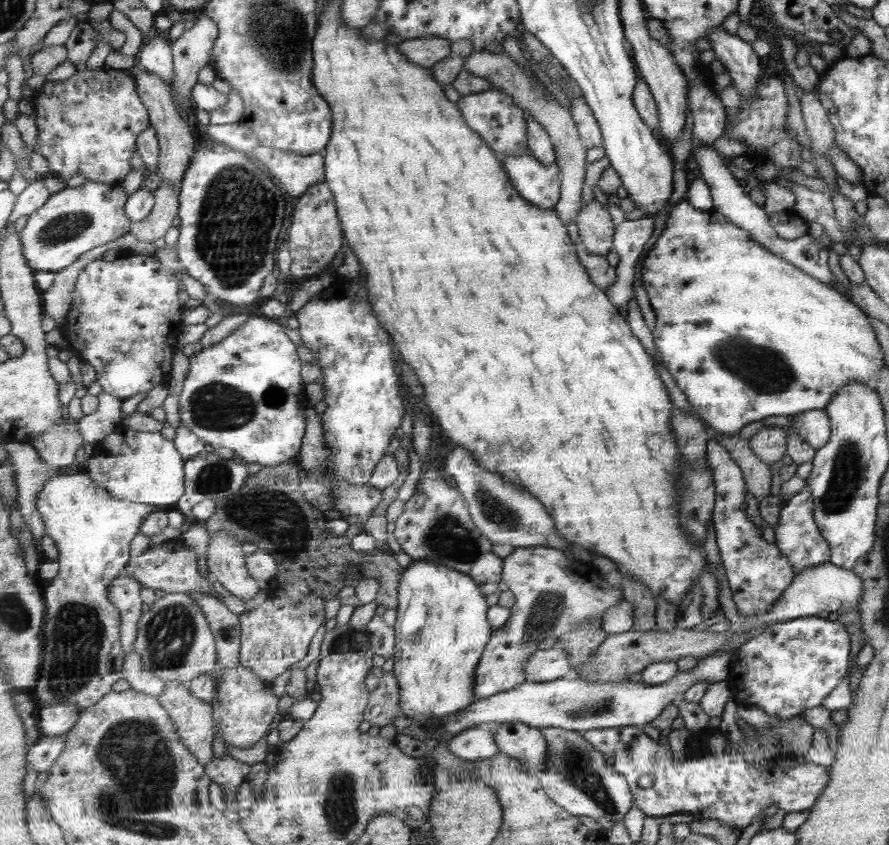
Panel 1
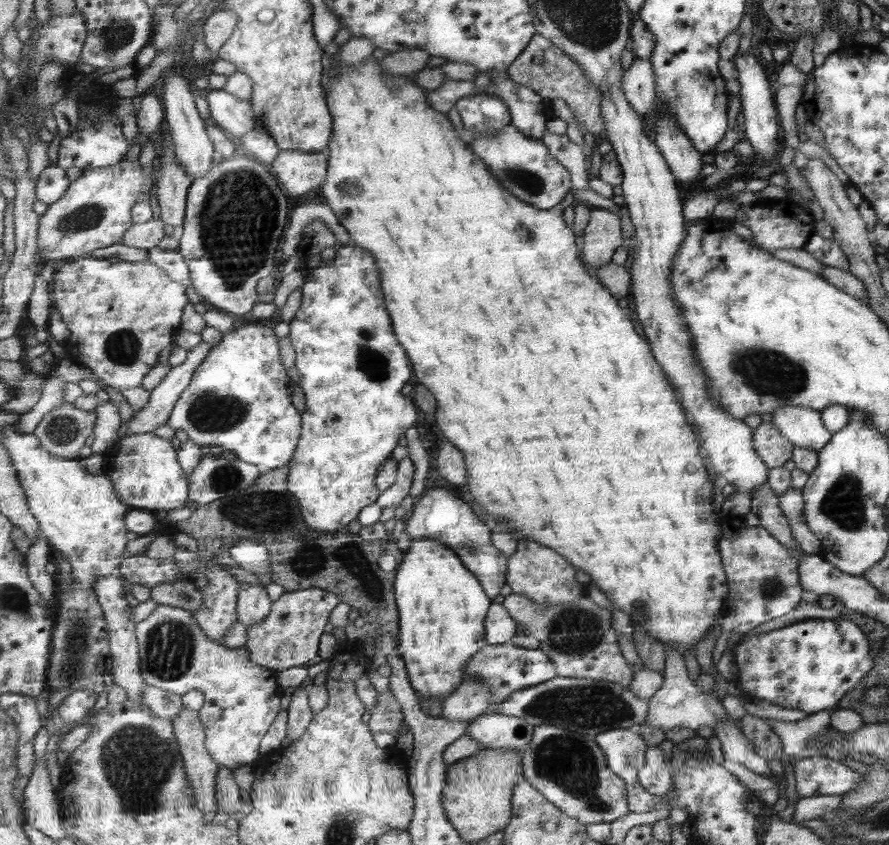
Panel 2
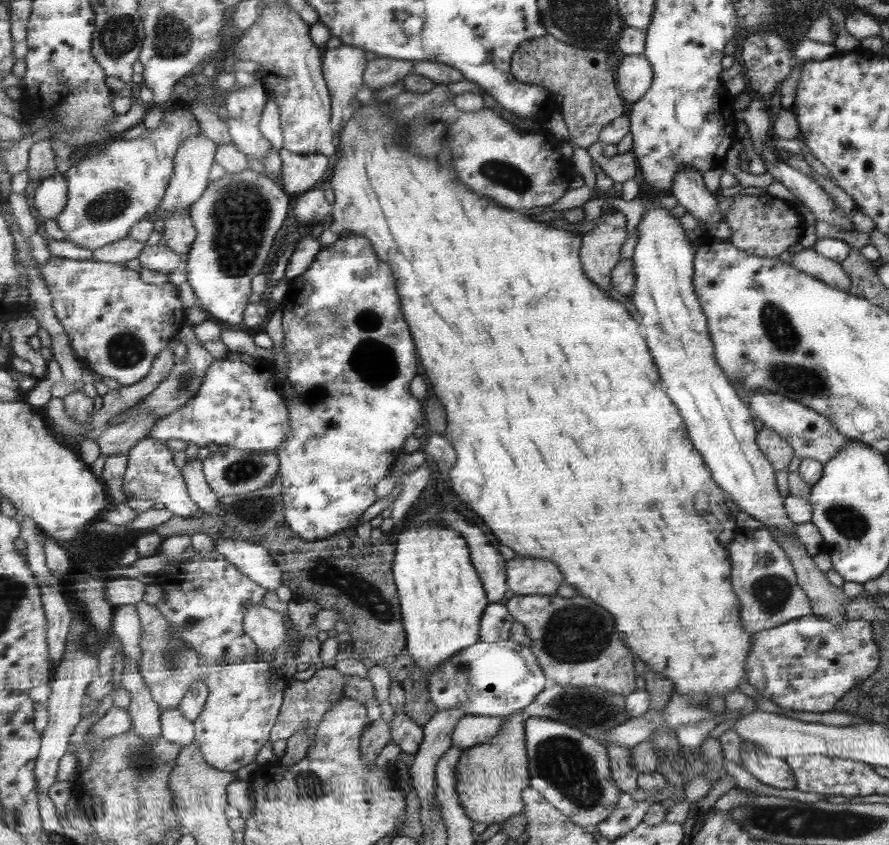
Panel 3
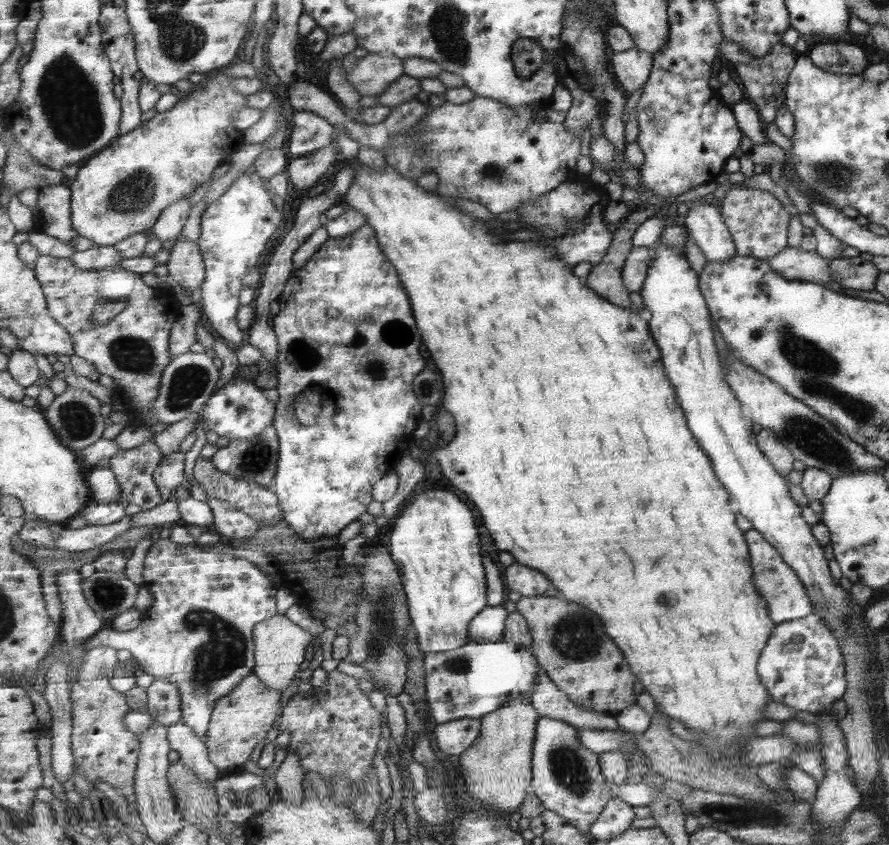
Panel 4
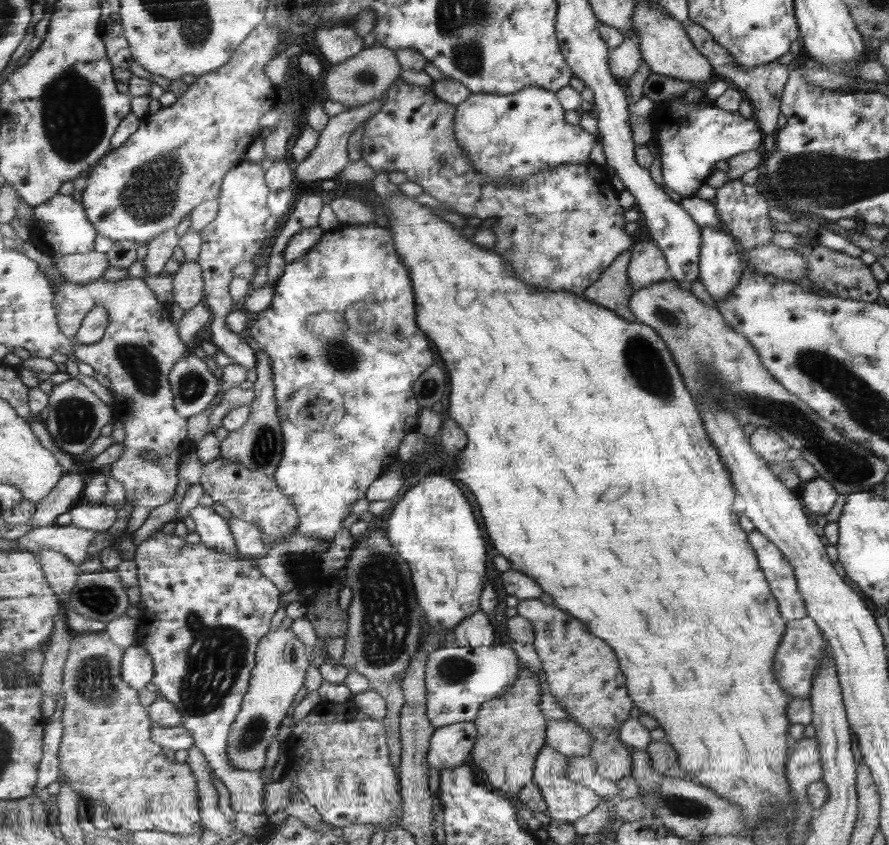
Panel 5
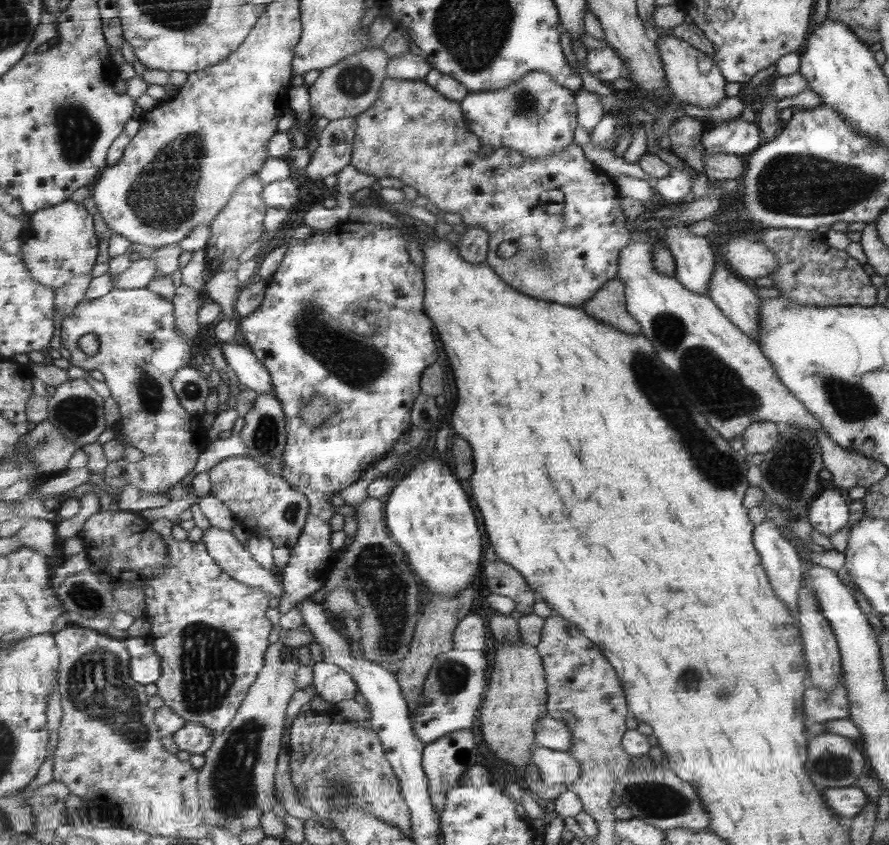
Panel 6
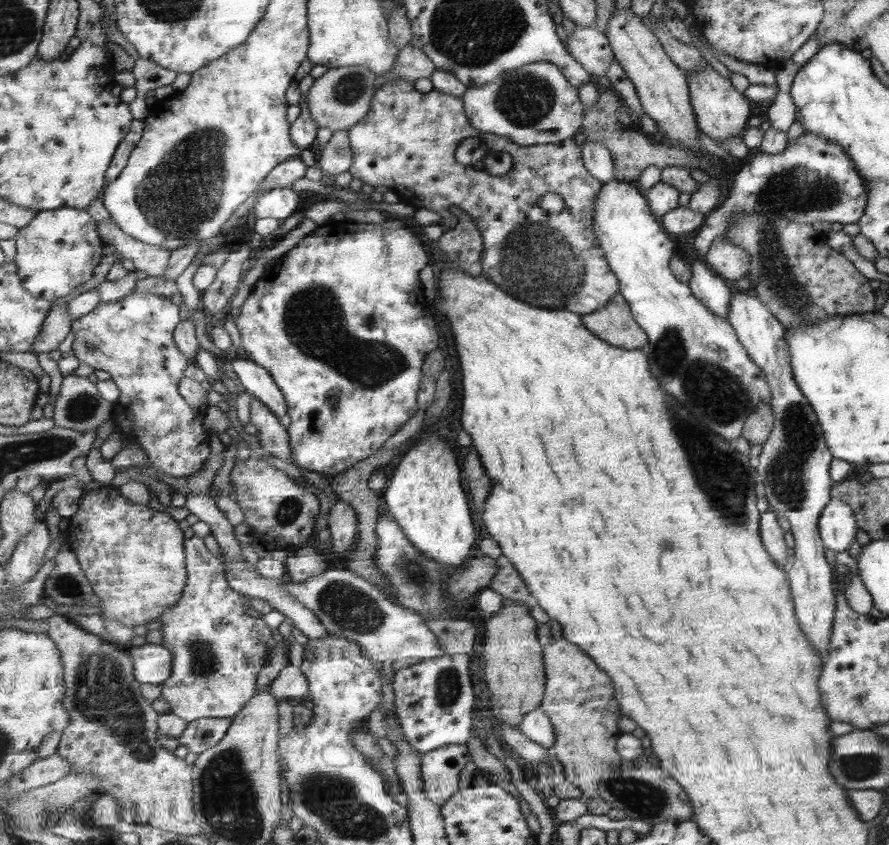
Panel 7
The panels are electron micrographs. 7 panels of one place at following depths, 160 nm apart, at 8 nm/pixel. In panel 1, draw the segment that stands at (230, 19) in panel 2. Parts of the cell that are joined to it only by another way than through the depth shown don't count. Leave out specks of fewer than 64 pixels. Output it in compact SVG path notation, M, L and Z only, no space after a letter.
M204 16L176 40L172 50L175 62L174 94L176 94L177 106L192 102L193 87L199 83L201 70L211 65L211 52L218 38L219 25L215 20Z

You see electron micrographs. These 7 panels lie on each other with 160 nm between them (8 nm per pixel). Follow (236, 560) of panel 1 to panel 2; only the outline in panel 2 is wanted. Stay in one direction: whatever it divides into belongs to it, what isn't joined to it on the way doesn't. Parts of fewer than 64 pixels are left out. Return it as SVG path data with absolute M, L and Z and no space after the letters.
M240 582L238 603L239 622L249 630L251 625L265 622L265 618L271 612L273 599L265 586L259 587L249 582Z

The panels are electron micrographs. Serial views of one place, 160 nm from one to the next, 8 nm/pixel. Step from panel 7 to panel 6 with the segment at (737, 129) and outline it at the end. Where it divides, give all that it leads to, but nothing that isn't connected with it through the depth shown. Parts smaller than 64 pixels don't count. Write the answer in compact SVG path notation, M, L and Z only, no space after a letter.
M669 31L659 35L653 41L655 41L655 45L660 50L661 63L664 64L664 74L667 77L667 83L674 100L680 100L705 109L709 108L709 106L715 106L720 100L727 97L727 94L724 94L724 90L725 84L728 83L724 79L724 75L720 73L717 64L709 68L709 70L699 70L697 67L698 62L707 58L703 52L689 46L687 41L676 37Z

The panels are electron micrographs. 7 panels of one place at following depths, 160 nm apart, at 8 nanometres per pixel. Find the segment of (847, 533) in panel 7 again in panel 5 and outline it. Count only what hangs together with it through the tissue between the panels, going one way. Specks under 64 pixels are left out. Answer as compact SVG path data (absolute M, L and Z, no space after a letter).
M820 477L804 482L799 493L801 502L805 504L805 509L815 514L820 522L824 522L825 516L835 504L838 496L833 486Z

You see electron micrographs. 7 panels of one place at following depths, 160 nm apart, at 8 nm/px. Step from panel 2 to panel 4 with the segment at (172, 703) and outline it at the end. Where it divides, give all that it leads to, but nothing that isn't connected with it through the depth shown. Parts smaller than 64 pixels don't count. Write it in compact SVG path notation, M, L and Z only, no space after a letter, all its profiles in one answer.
M179 720L168 727L168 739L181 761L192 768L199 779L215 786L223 774L209 759L208 745L195 729Z

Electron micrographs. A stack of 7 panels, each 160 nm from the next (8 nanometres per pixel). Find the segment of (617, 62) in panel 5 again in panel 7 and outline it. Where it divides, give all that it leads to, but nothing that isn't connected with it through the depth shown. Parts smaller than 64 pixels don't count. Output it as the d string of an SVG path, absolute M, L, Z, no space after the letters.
M579 27L568 35L568 50L594 77L607 76L614 51L609 37L596 27Z

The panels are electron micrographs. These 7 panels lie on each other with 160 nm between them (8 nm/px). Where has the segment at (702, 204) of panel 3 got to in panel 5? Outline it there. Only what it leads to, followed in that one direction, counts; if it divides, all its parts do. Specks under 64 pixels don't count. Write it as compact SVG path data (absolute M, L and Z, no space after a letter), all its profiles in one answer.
M710 226L700 228L698 263L698 278L714 302L728 297L743 272L739 244L732 235Z

